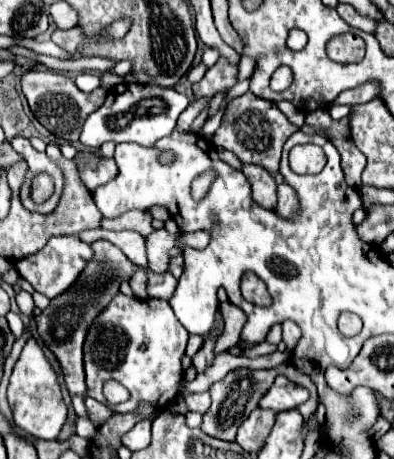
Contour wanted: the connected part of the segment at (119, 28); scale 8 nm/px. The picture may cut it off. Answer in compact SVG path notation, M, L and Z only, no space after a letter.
M119 19L113 25L109 25L109 29L105 31L105 35L111 37L111 39L119 39L119 37L123 37L129 31L129 25L131 25L129 19Z

